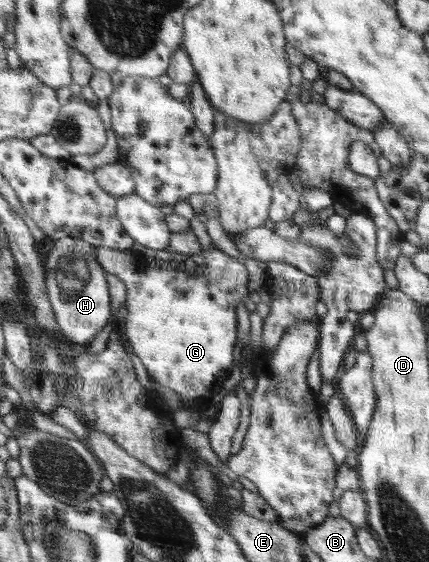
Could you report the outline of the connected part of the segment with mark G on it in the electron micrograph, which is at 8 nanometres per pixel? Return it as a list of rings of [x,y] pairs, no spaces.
[[[214,243],[207,247],[206,250],[202,250],[202,255],[204,255],[204,261],[206,266],[204,268],[197,267],[194,275],[191,276],[181,268],[178,271],[170,271],[170,269],[140,269],[138,267],[138,259],[134,255],[131,249],[128,250],[112,250],[109,247],[100,247],[97,246],[97,263],[107,271],[107,273],[112,273],[120,278],[126,286],[126,301],[125,305],[128,313],[126,314],[126,335],[129,342],[131,342],[132,349],[136,354],[136,357],[140,357],[140,361],[146,367],[148,375],[152,382],[158,382],[164,387],[169,387],[176,391],[178,396],[180,396],[181,402],[184,404],[186,402],[198,399],[200,397],[209,398],[218,396],[219,391],[222,387],[222,382],[227,379],[231,372],[231,355],[233,353],[234,345],[236,343],[236,333],[237,333],[237,324],[236,324],[236,307],[237,304],[246,300],[247,297],[250,297],[250,291],[248,290],[248,271],[242,263],[236,261],[235,258],[228,257],[225,255],[219,247],[216,247]]]

